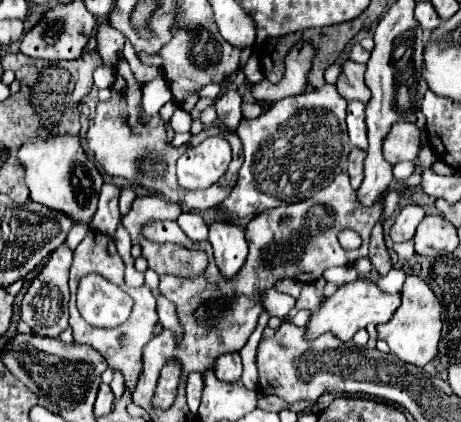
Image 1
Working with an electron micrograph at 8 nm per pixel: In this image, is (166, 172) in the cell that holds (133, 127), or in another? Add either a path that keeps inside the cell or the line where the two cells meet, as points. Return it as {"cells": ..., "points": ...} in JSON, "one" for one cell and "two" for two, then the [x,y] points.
{"cells":"one","points":[[150,146]]}

